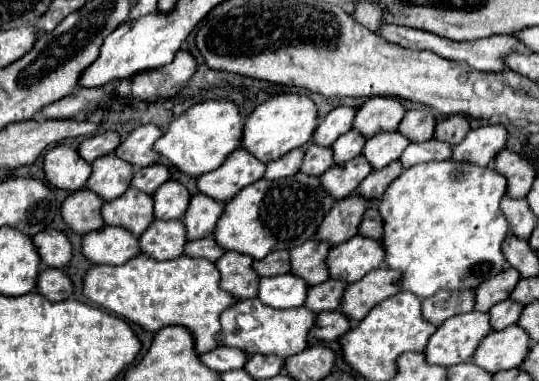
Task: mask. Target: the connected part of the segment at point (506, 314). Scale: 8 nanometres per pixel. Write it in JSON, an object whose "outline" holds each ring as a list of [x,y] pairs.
{"outline":[[[503,300],[501,304],[493,306],[489,310],[493,330],[503,330],[503,328],[515,324],[519,320],[519,316],[521,316],[521,310],[523,310],[523,306],[513,302],[513,300]]]}

